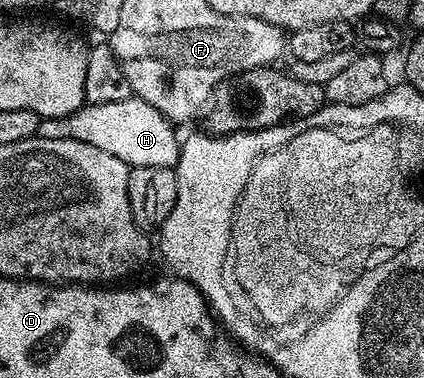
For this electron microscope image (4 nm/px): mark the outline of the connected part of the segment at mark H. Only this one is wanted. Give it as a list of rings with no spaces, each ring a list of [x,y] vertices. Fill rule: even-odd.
[[[134,96],[116,104],[86,104],[67,117],[42,119],[37,129],[37,138],[75,139],[81,143],[90,143],[123,160],[131,168],[175,168],[181,151],[181,140],[177,138],[175,130],[172,122],[157,108],[152,108],[151,104]]]

